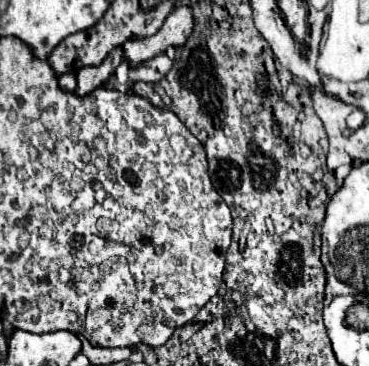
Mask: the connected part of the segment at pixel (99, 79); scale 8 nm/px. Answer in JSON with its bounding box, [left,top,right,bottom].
[75,49,121,95]

